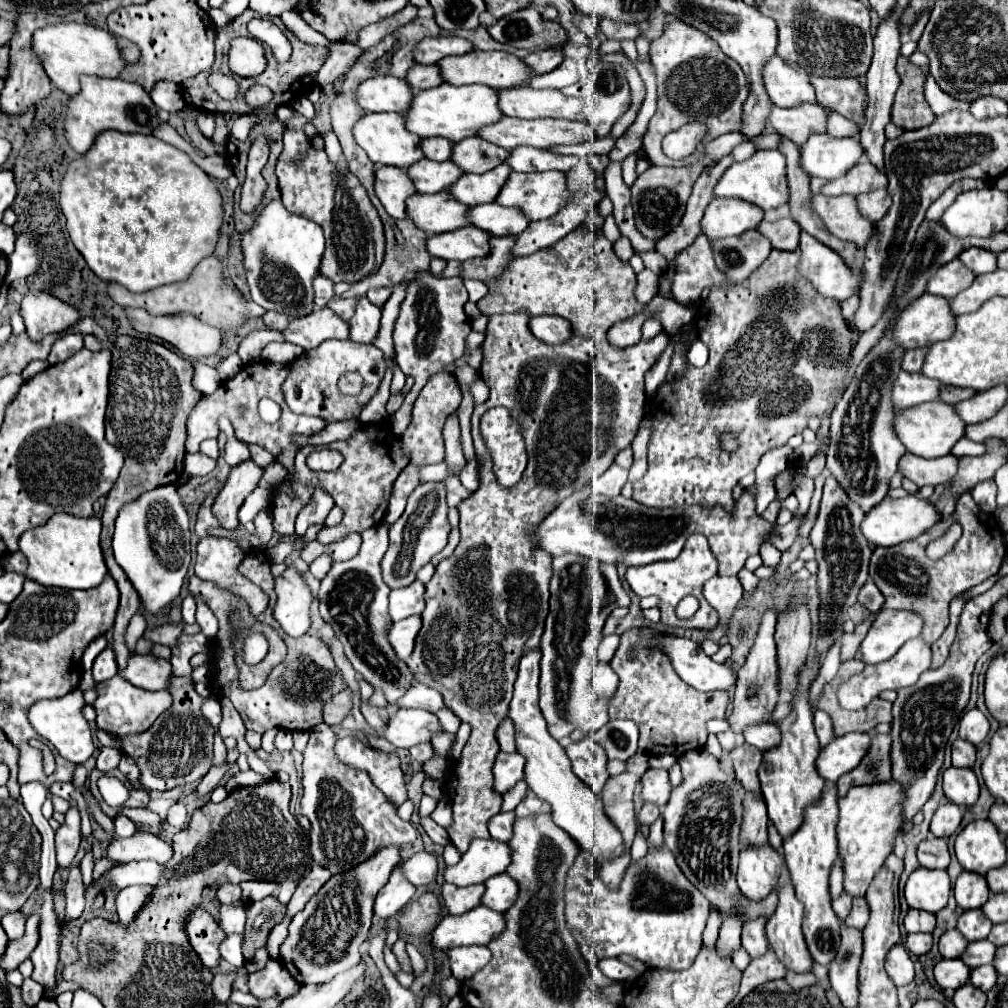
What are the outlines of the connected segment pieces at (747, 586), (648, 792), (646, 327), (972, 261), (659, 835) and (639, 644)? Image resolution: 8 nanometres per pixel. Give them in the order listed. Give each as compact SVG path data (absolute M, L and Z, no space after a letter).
M746 567L738 573L738 579L740 579L742 587L744 587L744 595L746 595L746 597L752 593L752 589L754 589L754 587L758 585L758 581L760 581L760 579L758 579L752 571L748 571Z
M648 769L642 775L642 797L644 801L652 801L656 805L666 805L672 793L672 783L668 779L668 771L666 769Z
M648 319L648 321L642 325L642 339L648 341L648 339L656 337L660 331L662 331L662 325L660 325L658 321L654 321L654 319Z
M970 247L960 255L962 263L974 271L976 275L982 273L990 273L996 269L996 253L988 251L988 249L980 249L980 247Z
M662 815L650 826L650 832L648 836L648 843L653 847L657 848L664 842L663 838L663 819Z
M642 627L632 628L620 637L618 649L610 661L620 683L618 683L616 697L612 699L612 703L608 707L608 713L610 713L610 719L630 719L638 725L638 729L640 729L638 745L648 755L668 753L668 755L680 757L692 749L702 749L706 745L706 737L708 737L706 723L710 719L724 719L726 707L728 707L728 693L726 691L702 693L702 691L696 691L694 687L688 687L688 683L684 683L676 675L668 655L664 655L664 651L654 651L654 647L659 645L659 641L656 640L659 635L660 632L654 627Z

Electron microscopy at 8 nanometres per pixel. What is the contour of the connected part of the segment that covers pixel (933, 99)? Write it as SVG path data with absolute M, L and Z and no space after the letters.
M928 75L928 81L926 81L926 87L924 87L924 95L928 99L928 105L932 107L932 111L936 111L936 115L942 115L950 109L962 109L962 111L968 111L970 103L968 101L960 101L956 97L948 97L944 91L940 91L938 83Z

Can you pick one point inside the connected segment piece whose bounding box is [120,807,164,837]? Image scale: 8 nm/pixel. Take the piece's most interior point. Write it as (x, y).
(151, 822)

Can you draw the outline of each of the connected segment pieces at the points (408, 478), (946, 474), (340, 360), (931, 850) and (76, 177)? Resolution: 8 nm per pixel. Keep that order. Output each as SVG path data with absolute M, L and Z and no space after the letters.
M408 465L408 467L404 467L404 471L398 475L398 479L394 481L390 505L388 505L388 509L386 509L386 521L388 521L390 525L392 525L394 521L398 521L398 517L404 513L406 499L408 499L408 495L412 493L412 487L416 487L416 485L420 483L420 481L418 481L418 469L420 469L420 467Z
M904 455L900 459L900 471L904 477L912 479L918 487L948 483L958 469L958 457L944 455L938 459L924 459L916 455Z
M324 341L316 349L304 351L290 363L290 373L282 383L288 407L298 415L314 415L324 421L356 419L366 403L376 395L386 371L386 361L374 345L346 341Z
M928 837L918 845L918 861L926 869L946 869L950 863L948 845L940 837Z
M102 131L96 137L96 143L92 145L92 149L88 153L84 153L80 159L72 161L66 175L62 177L62 185L60 185L60 207L66 215L66 229L70 235L70 241L74 243L74 247L82 253L82 257L86 259L88 267L104 281L110 283L120 283L124 287L128 287L134 293L142 293L142 291L150 291L154 287L160 285L168 285L168 283L176 283L176 281L184 281L192 275L196 263L200 263L204 257L210 257L214 253L214 247L218 243L220 237L220 227L224 221L224 207L222 207L222 197L216 189L216 183L210 175L206 175L184 151L176 149L174 145L168 145L164 141L160 141L154 135L138 135L138 133L118 133L118 131Z

